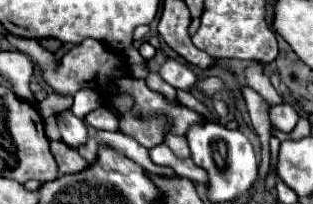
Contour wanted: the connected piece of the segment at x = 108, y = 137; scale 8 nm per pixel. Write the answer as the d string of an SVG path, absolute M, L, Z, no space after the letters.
M99 131L97 133L99 143L111 143L115 149L119 149L123 155L127 155L129 159L133 159L135 163L139 163L141 167L145 167L147 171L157 171L161 175L175 175L171 169L165 167L155 167L155 163L151 163L147 159L147 149L143 149L143 145L135 143L133 139L121 135L121 133L109 133L109 131Z

